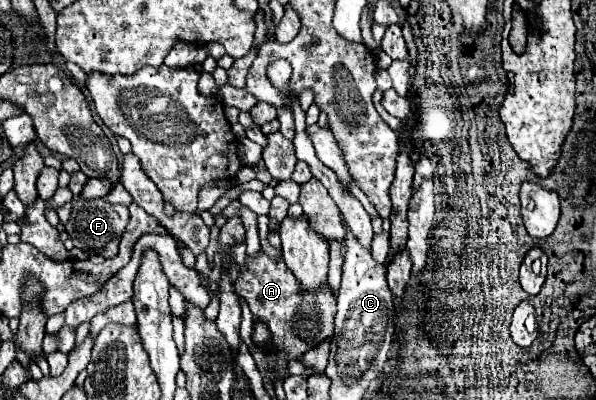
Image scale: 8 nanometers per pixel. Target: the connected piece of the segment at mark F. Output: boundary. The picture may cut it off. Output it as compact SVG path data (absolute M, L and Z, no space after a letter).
M76 199L66 223L66 233L72 237L74 247L84 251L86 255L100 255L104 259L110 259L118 253L118 243L128 225L128 219L128 207L124 205L112 205L104 199Z

